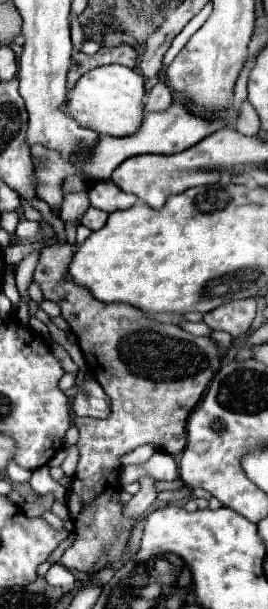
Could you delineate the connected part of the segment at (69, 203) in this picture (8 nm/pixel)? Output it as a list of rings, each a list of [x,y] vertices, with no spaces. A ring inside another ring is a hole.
[[[87,190],[65,194],[63,206],[61,206],[61,220],[63,222],[77,222],[79,224],[79,218],[87,212],[89,206],[91,204],[89,204],[89,198],[87,198]]]

